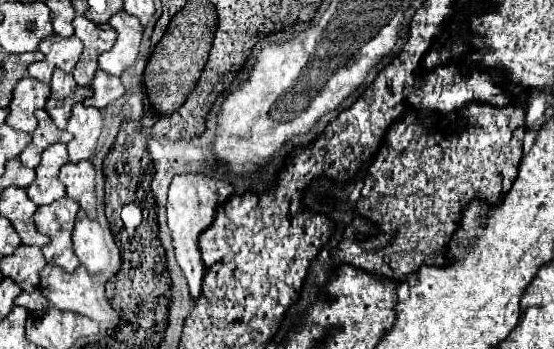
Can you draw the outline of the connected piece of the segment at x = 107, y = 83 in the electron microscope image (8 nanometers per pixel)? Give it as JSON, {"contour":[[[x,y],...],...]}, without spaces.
{"contour":[[[103,71],[95,73],[95,77],[91,81],[91,89],[93,89],[93,95],[87,97],[83,101],[83,105],[91,105],[91,107],[97,107],[97,109],[107,107],[109,103],[113,103],[115,99],[119,99],[125,93],[121,79],[115,77],[115,75],[103,73]]]}

